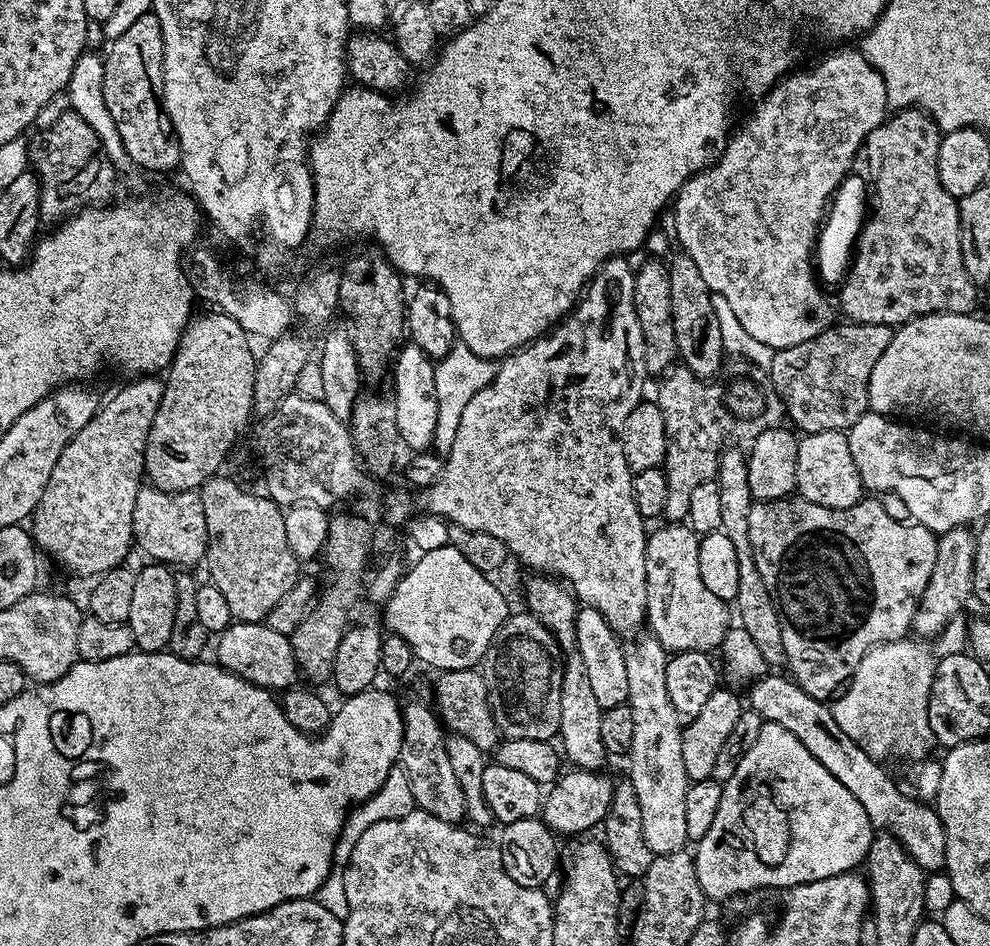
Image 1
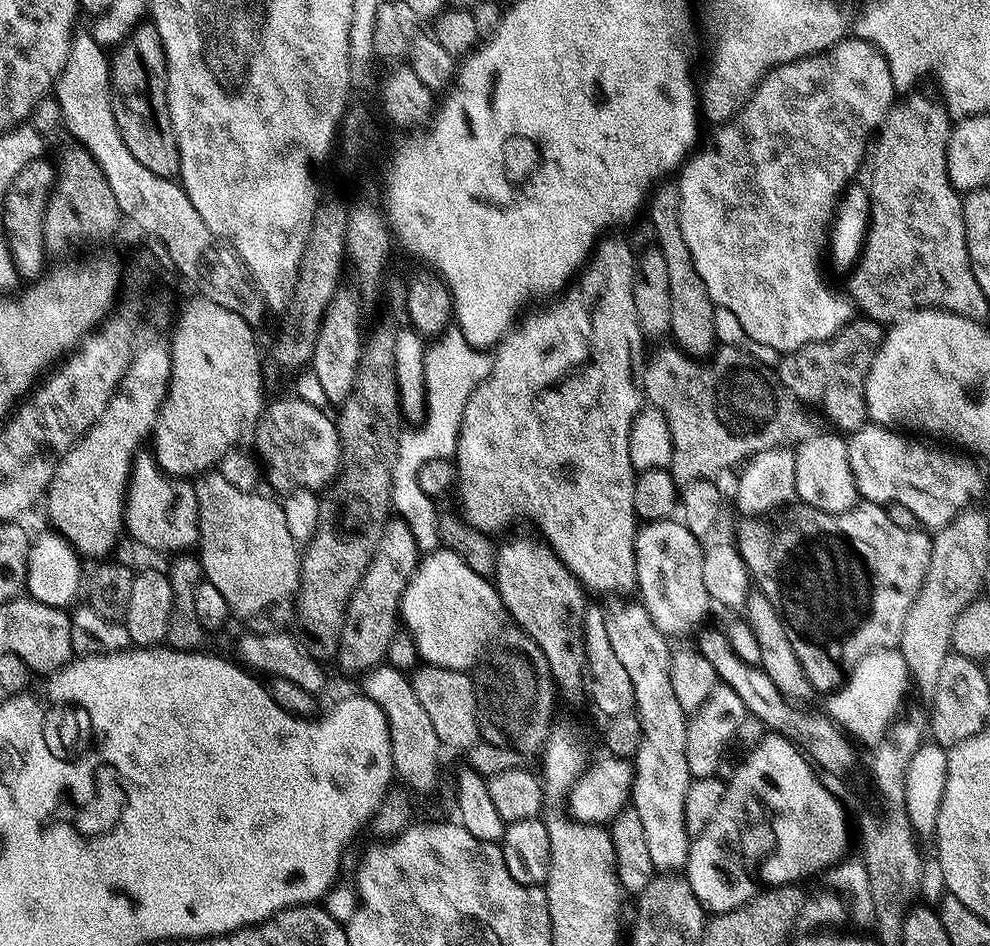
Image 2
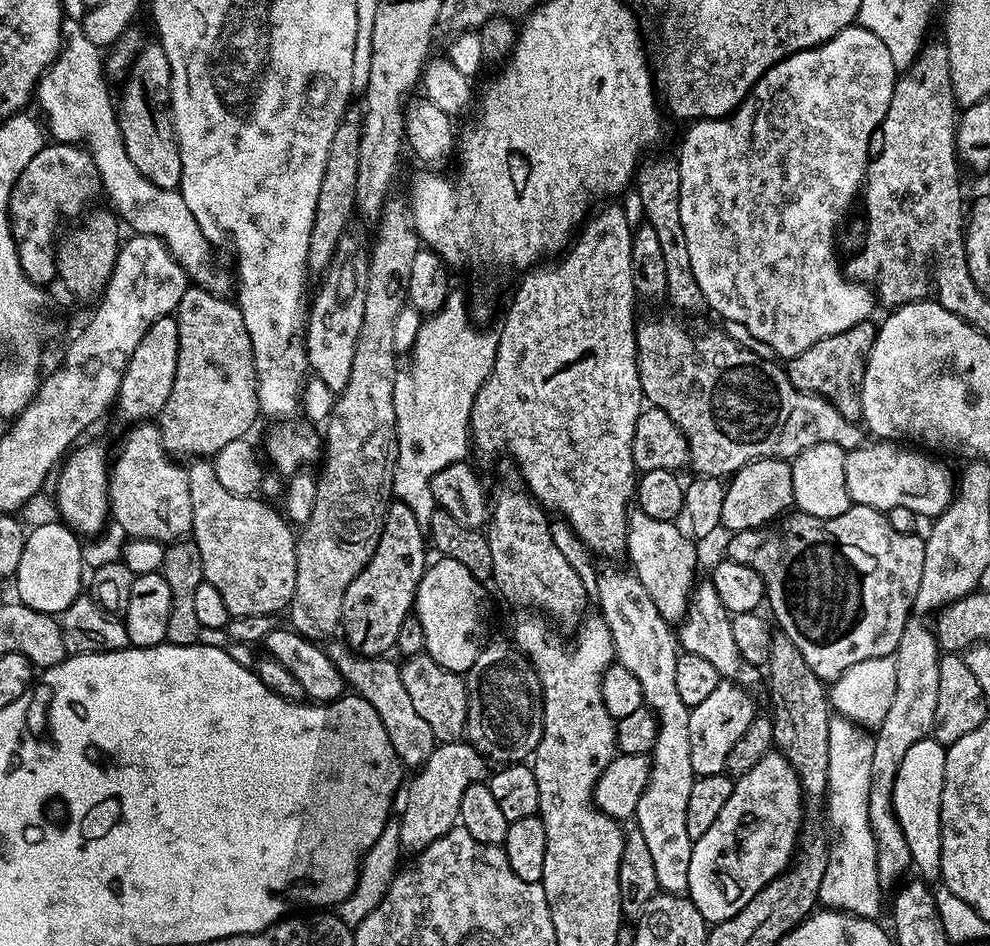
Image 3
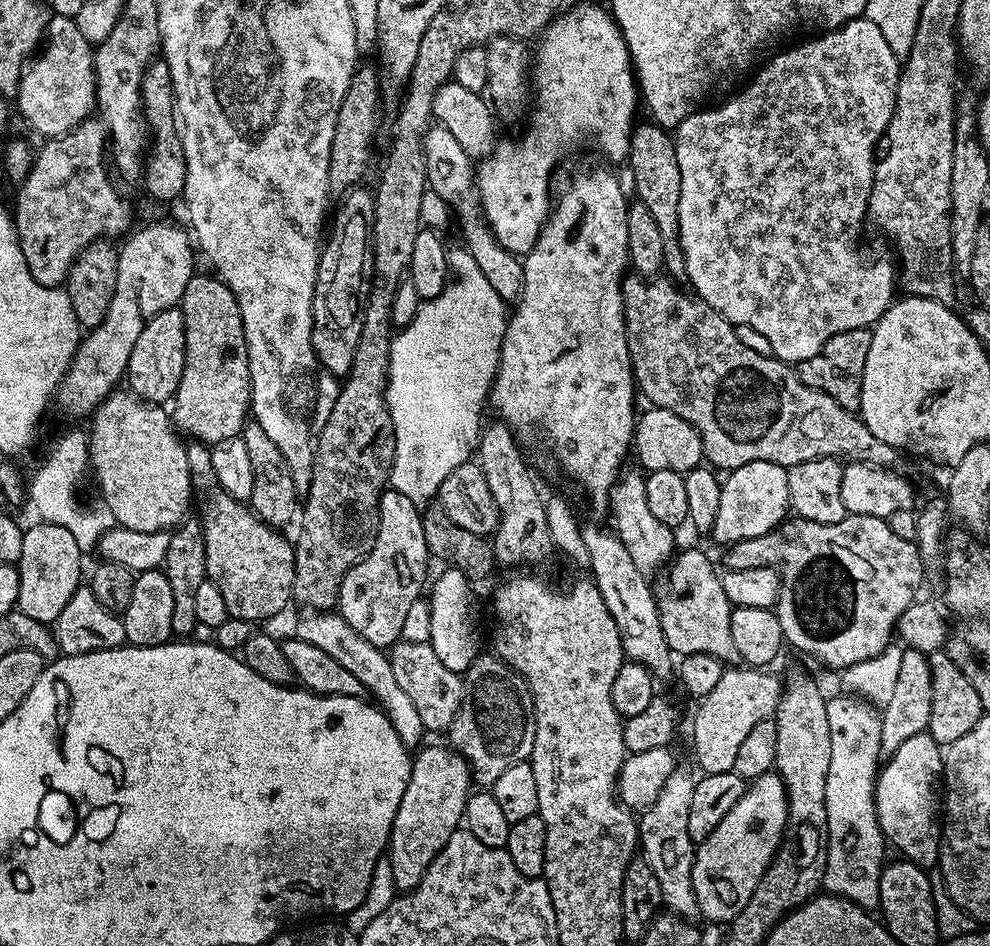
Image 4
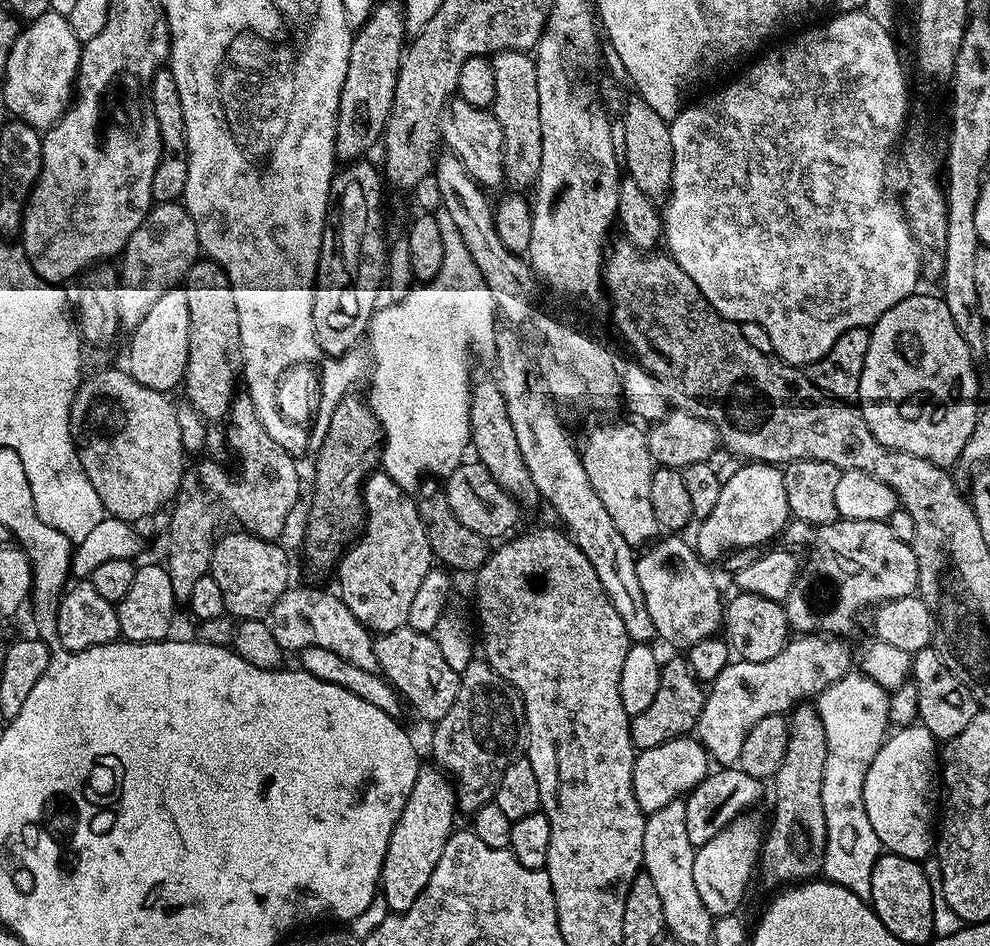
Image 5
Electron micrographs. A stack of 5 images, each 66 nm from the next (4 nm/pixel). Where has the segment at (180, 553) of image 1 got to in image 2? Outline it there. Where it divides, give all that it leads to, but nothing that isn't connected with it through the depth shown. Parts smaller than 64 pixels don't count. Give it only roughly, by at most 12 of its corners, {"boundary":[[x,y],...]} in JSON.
{"boundary":[[137,455],[124,527],[153,553],[200,539],[195,483]]}

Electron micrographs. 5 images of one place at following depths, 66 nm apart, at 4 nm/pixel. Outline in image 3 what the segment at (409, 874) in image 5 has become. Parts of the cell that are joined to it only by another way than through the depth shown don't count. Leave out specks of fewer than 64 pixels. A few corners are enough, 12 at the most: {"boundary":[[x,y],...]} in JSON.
{"boundary":[[440,742],[407,781],[401,849],[419,854],[457,827],[484,755]]}

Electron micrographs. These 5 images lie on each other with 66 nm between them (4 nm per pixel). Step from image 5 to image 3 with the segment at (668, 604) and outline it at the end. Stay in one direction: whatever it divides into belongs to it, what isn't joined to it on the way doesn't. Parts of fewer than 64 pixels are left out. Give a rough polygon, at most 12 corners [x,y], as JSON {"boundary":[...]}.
{"boundary":[[711,579],[692,589],[679,621],[684,652],[721,678],[761,687],[762,672],[734,642],[733,613]]}

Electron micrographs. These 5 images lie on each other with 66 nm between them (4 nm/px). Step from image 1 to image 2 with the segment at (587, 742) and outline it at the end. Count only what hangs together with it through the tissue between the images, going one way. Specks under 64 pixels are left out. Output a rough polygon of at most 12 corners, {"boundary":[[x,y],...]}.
{"boundary":[[532,536],[497,547],[505,613],[546,654],[559,699],[586,696],[579,578]]}

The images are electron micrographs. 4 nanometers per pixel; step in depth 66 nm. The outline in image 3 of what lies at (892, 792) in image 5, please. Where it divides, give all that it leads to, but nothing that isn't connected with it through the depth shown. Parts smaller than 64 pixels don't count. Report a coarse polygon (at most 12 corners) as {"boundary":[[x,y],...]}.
{"boundary":[[945,745],[910,746],[892,801],[924,883],[941,874]]}

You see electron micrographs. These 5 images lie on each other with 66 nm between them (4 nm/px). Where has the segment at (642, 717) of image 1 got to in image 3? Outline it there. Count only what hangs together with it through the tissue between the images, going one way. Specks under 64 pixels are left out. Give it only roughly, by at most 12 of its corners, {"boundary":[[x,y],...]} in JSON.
{"boundary":[[636,573],[594,584],[615,659],[658,734],[642,830],[665,893],[687,893],[690,709],[678,636]]}

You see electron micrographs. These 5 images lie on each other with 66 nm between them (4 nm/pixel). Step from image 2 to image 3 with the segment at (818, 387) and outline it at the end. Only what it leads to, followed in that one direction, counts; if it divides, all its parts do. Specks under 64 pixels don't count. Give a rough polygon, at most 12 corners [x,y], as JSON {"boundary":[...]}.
{"boundary":[[871,319],[791,357],[793,386],[862,417]]}

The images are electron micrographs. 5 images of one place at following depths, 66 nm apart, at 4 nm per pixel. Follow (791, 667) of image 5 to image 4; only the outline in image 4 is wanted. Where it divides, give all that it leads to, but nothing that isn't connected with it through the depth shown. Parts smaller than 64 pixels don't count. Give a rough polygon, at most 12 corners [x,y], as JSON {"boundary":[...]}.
{"boundary":[[725,667],[692,720],[703,775],[732,771],[746,734],[775,717],[781,677]]}

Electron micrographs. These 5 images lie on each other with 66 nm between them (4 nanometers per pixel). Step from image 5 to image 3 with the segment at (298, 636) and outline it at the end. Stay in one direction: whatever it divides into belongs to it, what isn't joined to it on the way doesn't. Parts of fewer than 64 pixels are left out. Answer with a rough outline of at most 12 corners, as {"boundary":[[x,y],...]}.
{"boundary":[[340,638],[326,651],[370,702],[405,769],[438,741],[418,715],[400,664],[359,656]]}

